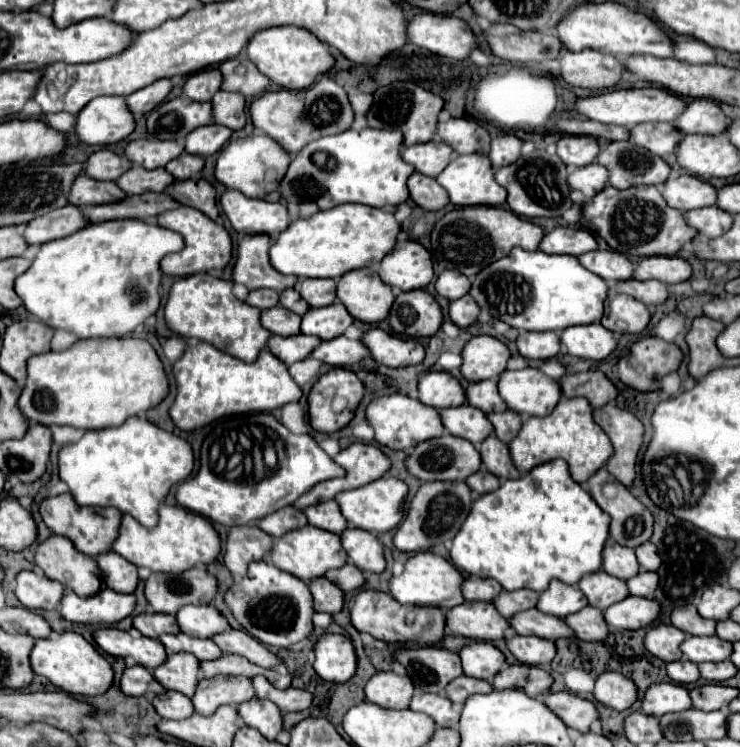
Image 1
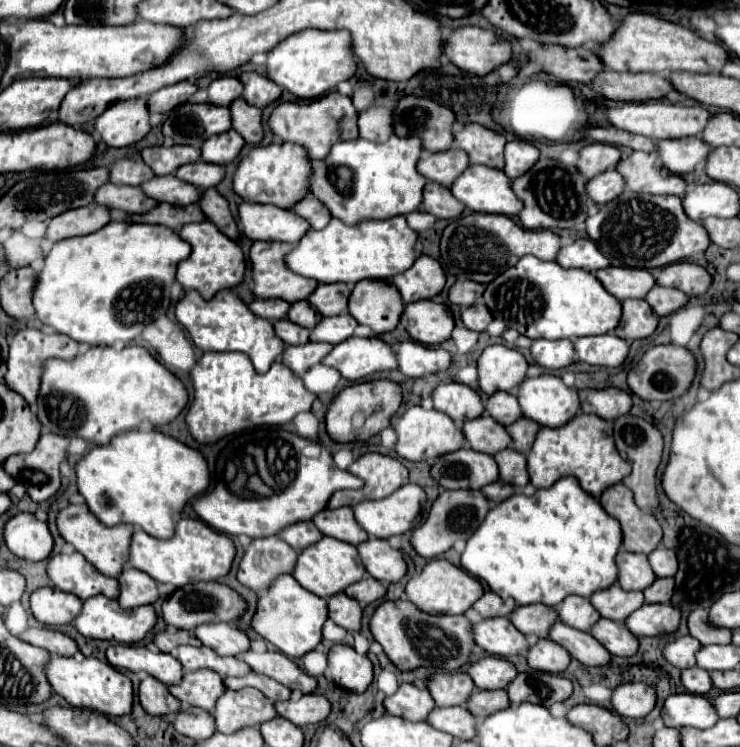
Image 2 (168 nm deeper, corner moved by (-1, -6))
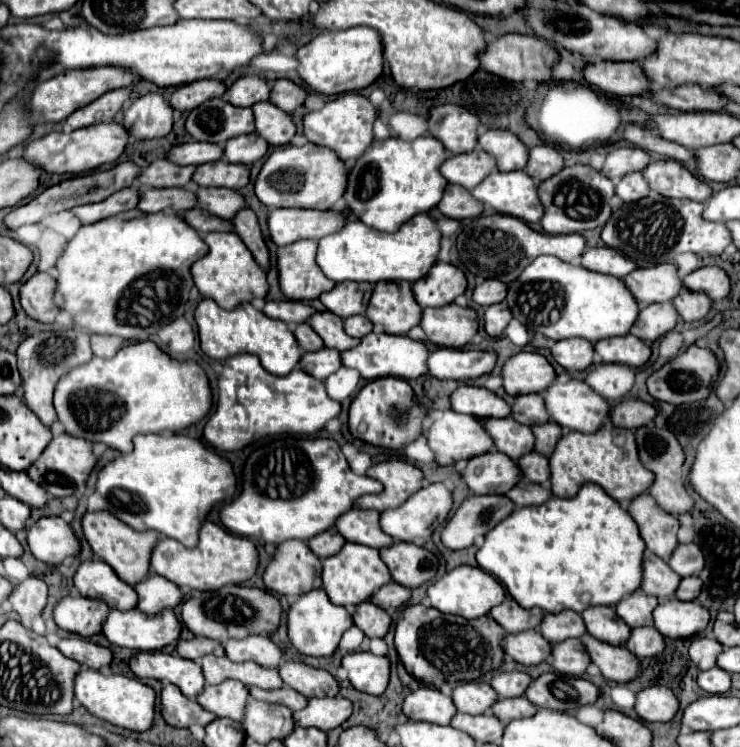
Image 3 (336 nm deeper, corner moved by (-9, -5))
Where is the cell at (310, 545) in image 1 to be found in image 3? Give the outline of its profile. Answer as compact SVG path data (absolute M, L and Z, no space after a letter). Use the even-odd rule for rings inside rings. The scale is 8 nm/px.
M347 542L339 554L335 554L333 558L323 558L323 588L325 588L327 596L331 598L331 602L341 604L349 610L353 606L359 606L367 600L371 600L371 596L389 582L391 582L391 574L387 570L385 562L381 562L379 550L375 550L375 548Z

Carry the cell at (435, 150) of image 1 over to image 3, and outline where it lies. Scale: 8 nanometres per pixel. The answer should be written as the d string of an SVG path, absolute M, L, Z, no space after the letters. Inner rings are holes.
M473 150L457 156L449 156L443 166L441 174L451 182L459 184L467 190L473 190L479 182L483 182L493 170L497 168L497 162L491 154L485 150Z

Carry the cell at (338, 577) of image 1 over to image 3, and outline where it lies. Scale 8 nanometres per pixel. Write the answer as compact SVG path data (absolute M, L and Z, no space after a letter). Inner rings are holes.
M389 582L381 590L375 592L371 602L383 610L397 610L397 608L405 606L405 602L409 602L409 598L411 598L409 588L399 586L397 582Z

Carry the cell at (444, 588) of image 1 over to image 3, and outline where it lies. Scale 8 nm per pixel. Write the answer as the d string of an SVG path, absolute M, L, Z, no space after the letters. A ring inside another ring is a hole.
M457 566L451 572L447 572L443 578L433 582L427 590L429 604L443 614L459 614L463 618L479 618L489 614L489 610L505 600L505 588L499 580L495 580L491 574L483 572L481 568L473 566Z

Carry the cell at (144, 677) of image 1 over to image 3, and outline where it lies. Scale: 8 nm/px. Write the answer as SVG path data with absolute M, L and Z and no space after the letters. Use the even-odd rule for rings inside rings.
M163 684L161 692L161 714L169 726L175 728L189 728L193 724L207 726L217 716L205 710L199 702L181 694L179 688L171 684Z

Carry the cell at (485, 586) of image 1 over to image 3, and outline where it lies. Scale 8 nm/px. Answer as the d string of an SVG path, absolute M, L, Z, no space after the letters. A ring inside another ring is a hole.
M507 598L503 604L491 610L491 616L503 626L505 632L517 634L525 630L537 630L543 622L545 612L541 608L521 608L513 598Z

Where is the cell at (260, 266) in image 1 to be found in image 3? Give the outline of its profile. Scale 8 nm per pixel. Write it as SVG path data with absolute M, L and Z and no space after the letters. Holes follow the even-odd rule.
M299 240L277 250L279 282L287 298L313 300L319 298L323 292L335 288L335 282L329 280L319 270L315 254L317 254L315 240Z

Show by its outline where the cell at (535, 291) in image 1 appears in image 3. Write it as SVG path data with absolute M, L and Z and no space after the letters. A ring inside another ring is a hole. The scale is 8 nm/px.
M555 256L535 258L519 280L509 284L505 300L515 320L525 324L531 332L539 332L551 340L581 336L599 342L603 338L627 336L641 310L623 280L567 264Z

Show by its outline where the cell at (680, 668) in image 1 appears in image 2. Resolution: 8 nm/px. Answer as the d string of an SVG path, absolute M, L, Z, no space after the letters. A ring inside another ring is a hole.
M691 667L691 669L683 669L681 671L681 681L683 681L683 687L689 691L689 693L709 693L713 687L711 687L711 677L705 669L701 667Z

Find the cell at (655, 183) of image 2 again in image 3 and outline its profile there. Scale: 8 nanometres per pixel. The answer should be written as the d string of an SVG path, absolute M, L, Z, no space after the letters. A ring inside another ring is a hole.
M675 160L651 162L647 170L643 170L643 176L649 182L651 190L667 198L689 198L695 202L705 202L713 194L707 182L699 180L695 174L691 174L683 164Z

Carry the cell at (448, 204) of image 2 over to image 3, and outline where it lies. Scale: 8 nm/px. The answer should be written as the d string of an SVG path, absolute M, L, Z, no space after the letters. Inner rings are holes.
M449 184L445 188L443 200L439 202L439 212L455 218L455 220L463 220L463 218L477 218L483 212L483 202L479 202L477 198L473 198L473 194L469 190L465 190L463 186L457 184Z

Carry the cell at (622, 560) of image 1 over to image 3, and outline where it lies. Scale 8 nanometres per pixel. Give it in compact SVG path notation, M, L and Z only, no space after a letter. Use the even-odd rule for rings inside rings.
M651 550L645 552L643 558L643 586L641 590L649 596L657 598L673 598L677 592L677 586L681 582L681 576L675 574L665 560L651 554Z

